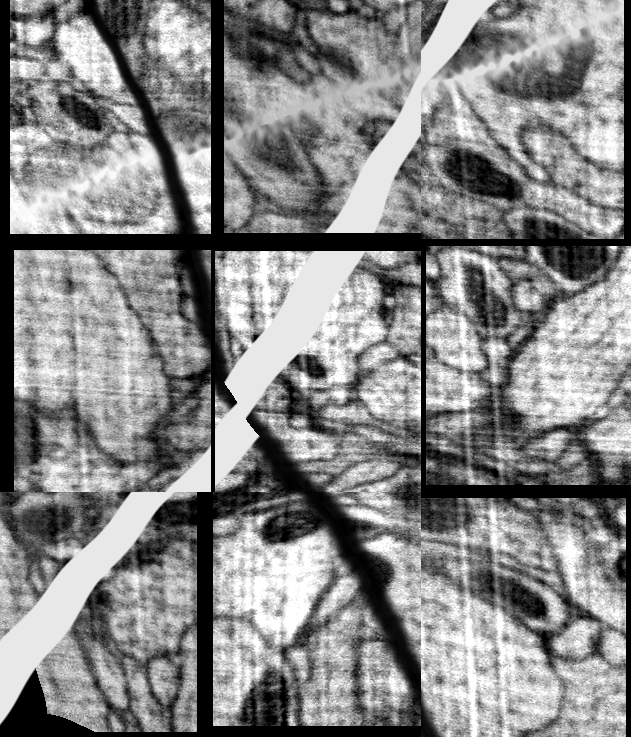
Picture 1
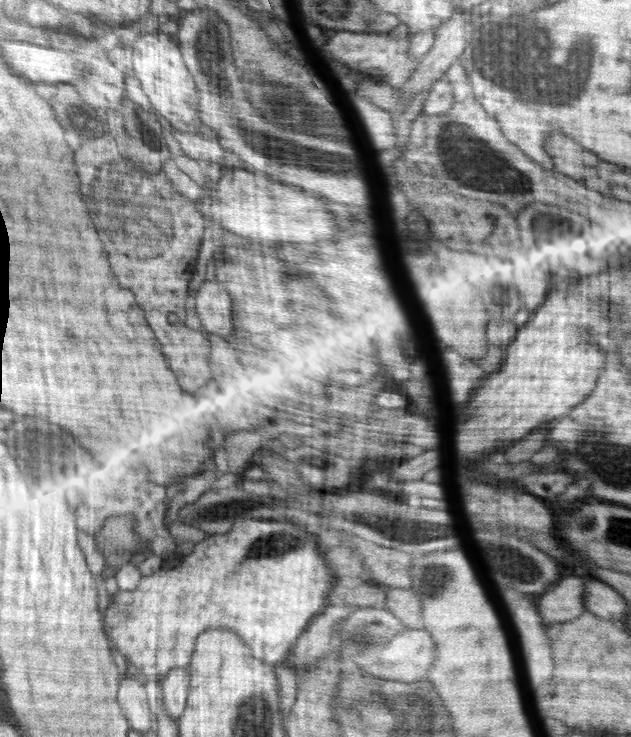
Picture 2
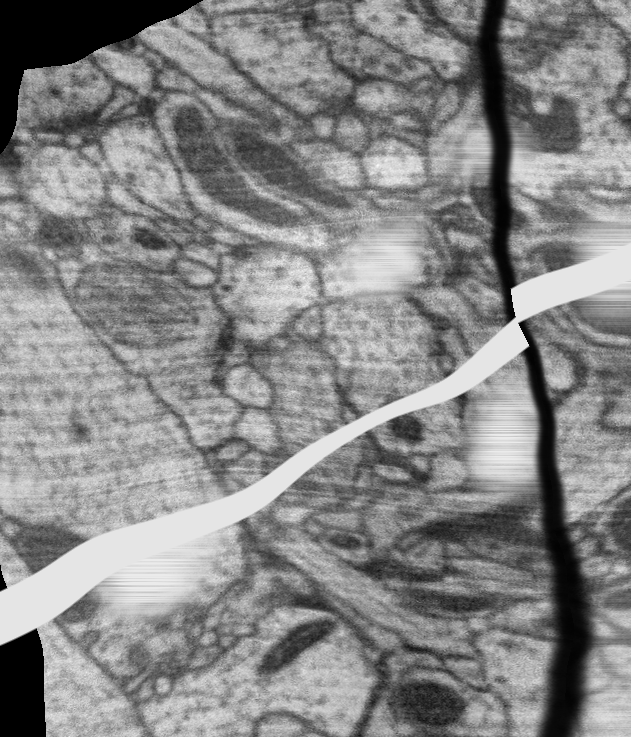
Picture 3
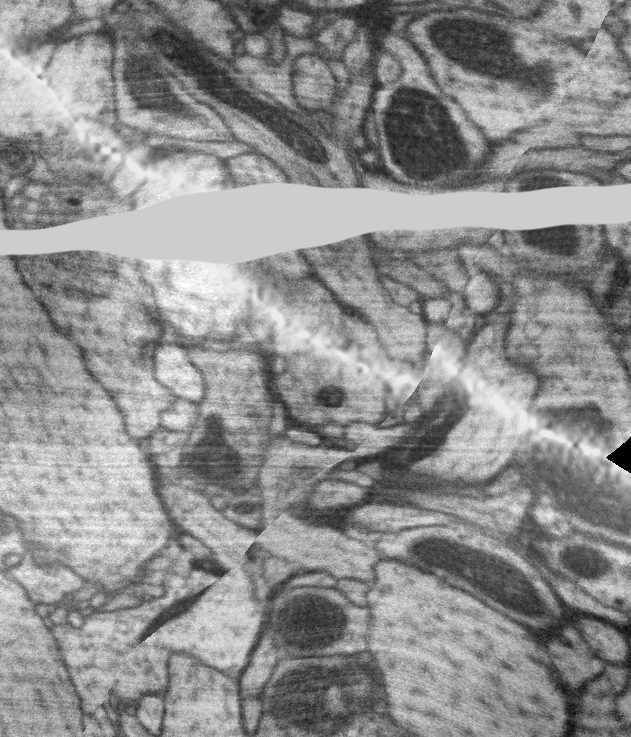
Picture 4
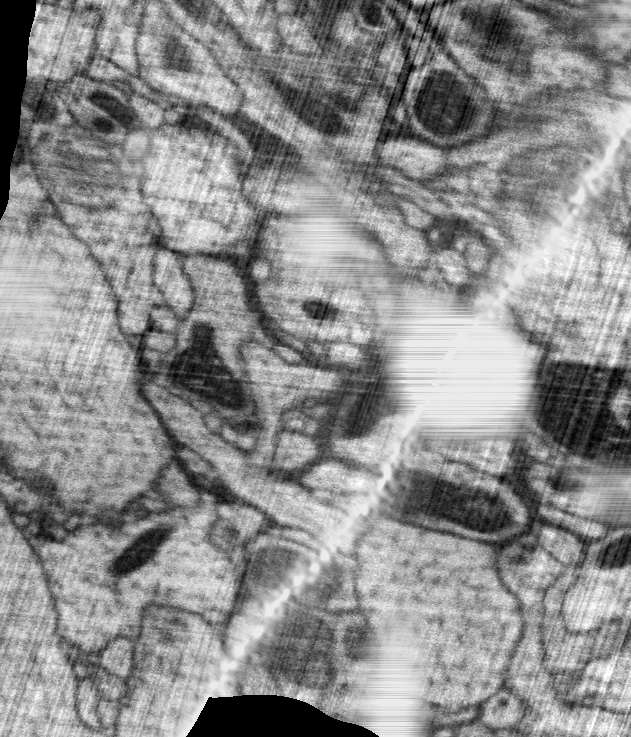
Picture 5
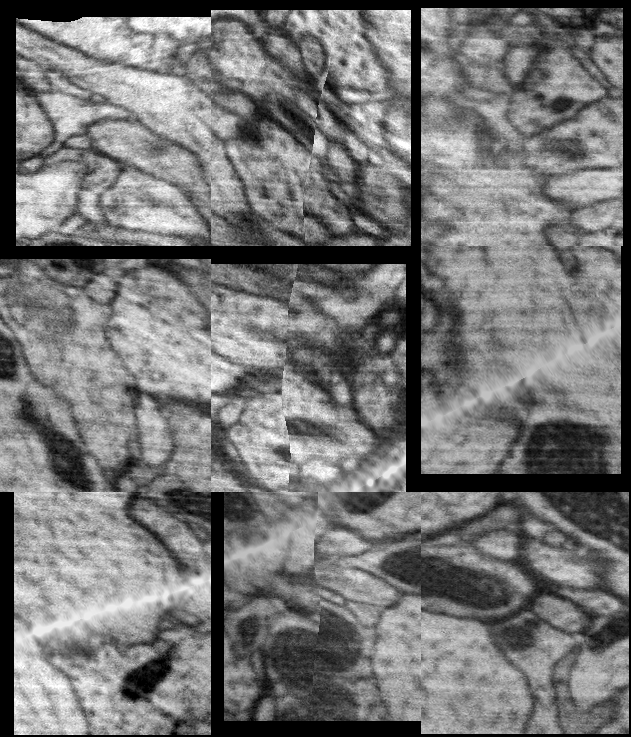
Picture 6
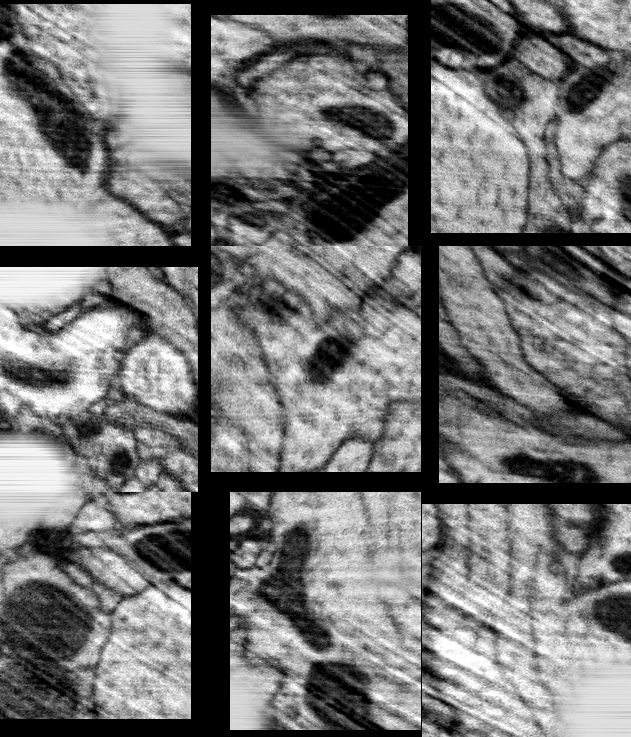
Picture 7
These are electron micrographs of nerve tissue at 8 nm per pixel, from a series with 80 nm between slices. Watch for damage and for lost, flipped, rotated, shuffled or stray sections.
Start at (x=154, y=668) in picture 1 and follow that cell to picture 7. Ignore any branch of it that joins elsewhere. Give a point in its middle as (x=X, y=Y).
(x=348, y=466)

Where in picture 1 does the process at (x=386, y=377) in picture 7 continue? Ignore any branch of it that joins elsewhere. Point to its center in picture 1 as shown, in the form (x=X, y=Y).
(x=279, y=566)

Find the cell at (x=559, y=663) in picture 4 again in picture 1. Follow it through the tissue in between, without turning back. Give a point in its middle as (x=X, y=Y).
(x=581, y=639)

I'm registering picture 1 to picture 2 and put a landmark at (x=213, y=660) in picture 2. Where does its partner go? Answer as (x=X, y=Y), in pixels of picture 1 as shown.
(x=220, y=654)

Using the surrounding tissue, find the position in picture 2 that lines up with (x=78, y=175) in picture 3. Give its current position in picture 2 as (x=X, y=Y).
(x=111, y=73)

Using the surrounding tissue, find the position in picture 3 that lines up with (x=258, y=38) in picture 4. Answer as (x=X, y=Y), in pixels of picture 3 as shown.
(x=329, y=123)

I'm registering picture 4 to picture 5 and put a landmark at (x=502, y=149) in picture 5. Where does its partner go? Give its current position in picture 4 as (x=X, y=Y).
(x=477, y=178)

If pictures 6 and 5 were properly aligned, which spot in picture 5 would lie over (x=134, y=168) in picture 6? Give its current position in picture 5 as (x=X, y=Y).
(x=164, y=15)

